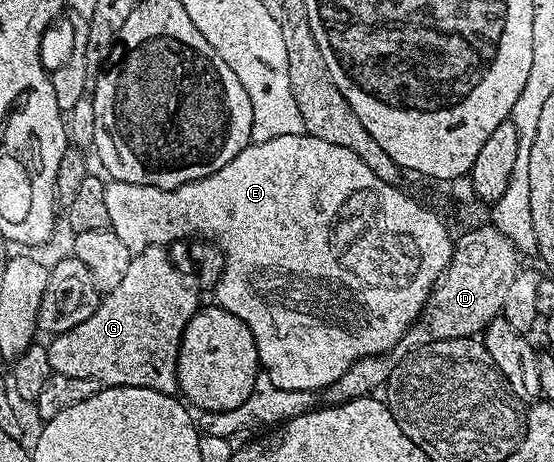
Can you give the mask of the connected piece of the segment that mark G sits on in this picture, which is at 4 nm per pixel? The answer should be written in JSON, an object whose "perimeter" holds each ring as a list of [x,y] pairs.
{"perimeter":[[[148,247],[134,254],[123,281],[102,298],[100,305],[83,321],[62,335],[54,335],[47,346],[53,374],[63,377],[91,377],[106,387],[146,387],[177,395],[177,362],[185,326],[199,309],[198,288],[169,259],[165,247]]]}

